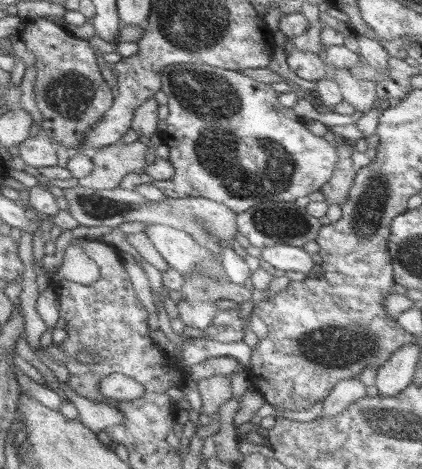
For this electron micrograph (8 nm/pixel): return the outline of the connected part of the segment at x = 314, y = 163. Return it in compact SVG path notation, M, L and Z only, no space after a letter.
M171 64L165 66L160 71L161 90L168 98L168 109L170 114L166 118L166 131L162 134L164 144L170 149L169 162L173 167L173 176L170 180L153 180L152 184L160 189L167 197L184 198L200 197L213 200L227 206L236 215L245 212L250 207L255 206L262 201L274 202L292 202L302 196L308 196L313 192L320 191L322 185L332 176L334 168L337 166L336 159L337 142L330 143L324 137L314 136L311 134L301 120L292 110L285 108L278 101L278 92L273 90L258 80L252 80L251 77L244 76L240 71L231 71L223 68L209 67L208 65L195 64Z

